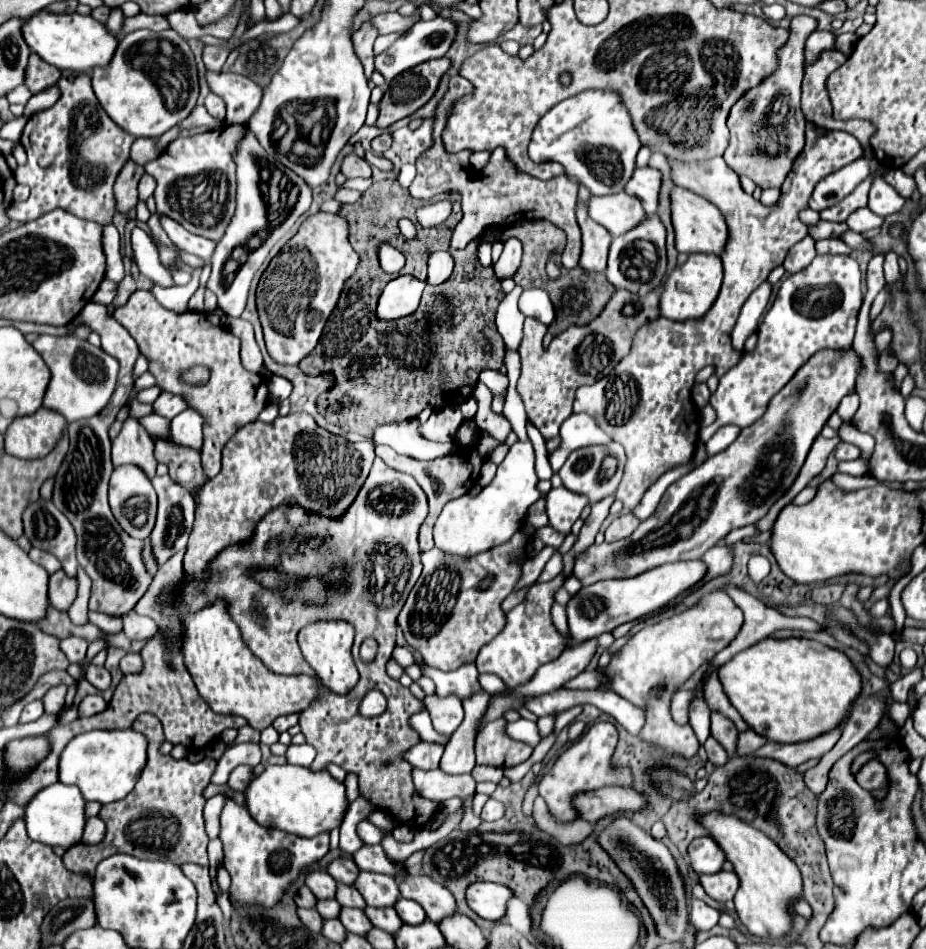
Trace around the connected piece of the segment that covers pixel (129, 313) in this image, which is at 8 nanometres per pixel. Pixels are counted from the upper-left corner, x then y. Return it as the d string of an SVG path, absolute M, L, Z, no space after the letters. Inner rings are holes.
M135 291L125 305L115 309L113 317L131 333L141 353L149 359L149 371L157 377L157 385L163 391L181 395L189 407L203 413L201 465L207 477L215 477L221 471L223 445L243 425L257 421L259 413L269 405L269 389L263 377L241 365L239 339L227 327L213 325L207 313L185 311L179 315L165 309L149 291ZM195 365L209 369L207 383L191 385L181 379L181 375Z

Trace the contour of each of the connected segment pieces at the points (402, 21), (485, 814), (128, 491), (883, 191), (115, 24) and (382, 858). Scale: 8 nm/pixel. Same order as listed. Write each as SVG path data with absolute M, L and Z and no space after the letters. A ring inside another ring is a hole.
M389 11L389 13L379 13L375 17L371 17L371 27L375 27L381 35L385 33L395 33L395 31L405 31L407 27L411 27L413 23L419 21L419 11L415 11L415 15L409 17L401 17L397 11Z
M489 799L489 801L485 803L483 811L481 811L481 819L483 819L483 821L497 821L497 819L503 817L503 811L505 811L503 803L499 803L499 801L495 801L495 799Z
M121 465L115 467L111 481L109 481L109 505L111 511L115 515L115 519L119 521L119 525L137 539L147 539L149 533L153 531L155 525L155 513L157 513L157 495L155 489L151 485L151 479L145 475L145 471L137 465ZM135 495L141 495L145 499L131 499Z
M877 177L873 181L873 187L869 191L869 209L881 217L889 217L893 213L899 213L903 205L907 203L905 197L901 197L887 181Z
M118 7L111 9L110 15L105 22L105 25L109 27L109 31L111 31L111 33L119 35L119 31L121 31L121 25L123 25L123 11L121 11L121 8Z
M371 845L371 847L361 847L355 855L353 855L357 867L361 871L369 871L369 873L383 873L393 877L397 883L401 883L409 873L405 869L403 863L395 863L391 861L381 845Z

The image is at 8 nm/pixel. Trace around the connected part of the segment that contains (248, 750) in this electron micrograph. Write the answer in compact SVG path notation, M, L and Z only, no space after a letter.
M239 743L239 745L231 745L227 747L227 751L223 753L223 757L217 763L217 773L213 777L213 783L223 785L229 777L229 773L239 767L239 765L259 765L261 763L261 747L259 743Z

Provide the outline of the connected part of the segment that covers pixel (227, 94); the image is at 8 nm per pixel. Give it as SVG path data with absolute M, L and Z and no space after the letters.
M207 71L207 83L213 93L217 93L227 105L225 123L245 123L249 121L261 105L263 87L253 83L249 77L237 73L211 73Z

